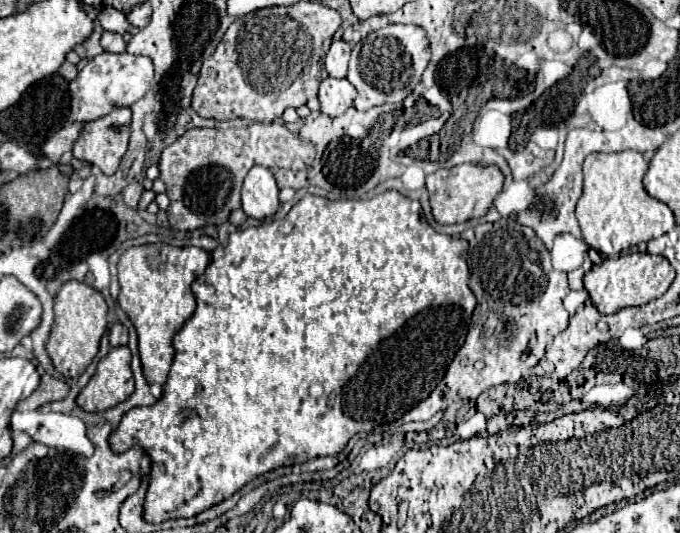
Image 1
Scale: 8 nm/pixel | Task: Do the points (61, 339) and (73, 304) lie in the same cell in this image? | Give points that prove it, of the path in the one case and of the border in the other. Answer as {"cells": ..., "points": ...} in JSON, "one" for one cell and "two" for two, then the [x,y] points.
{"cells":"one","points":[[71,325]]}

